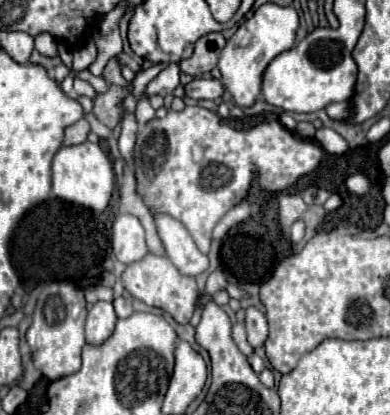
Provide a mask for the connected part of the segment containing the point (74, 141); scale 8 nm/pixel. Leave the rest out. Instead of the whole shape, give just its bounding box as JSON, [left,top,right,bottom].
[63,119,91,145]

